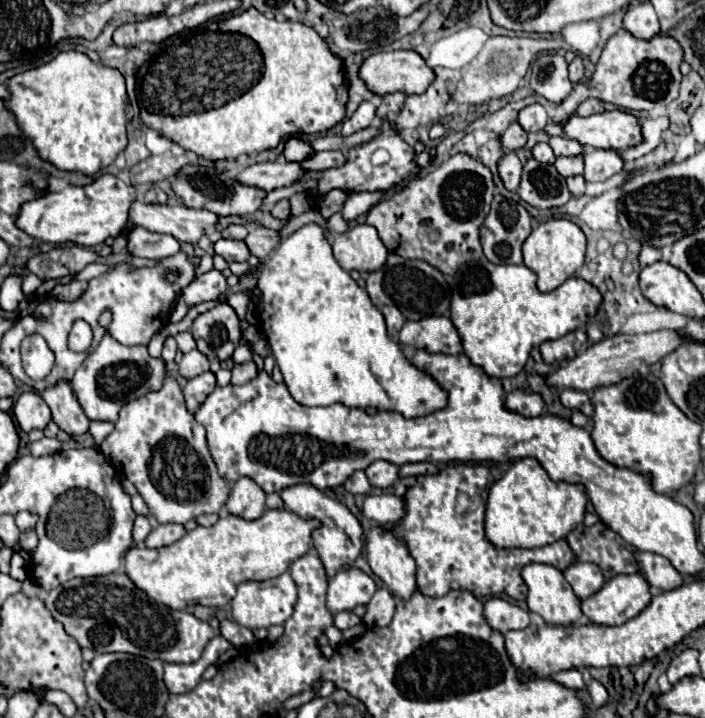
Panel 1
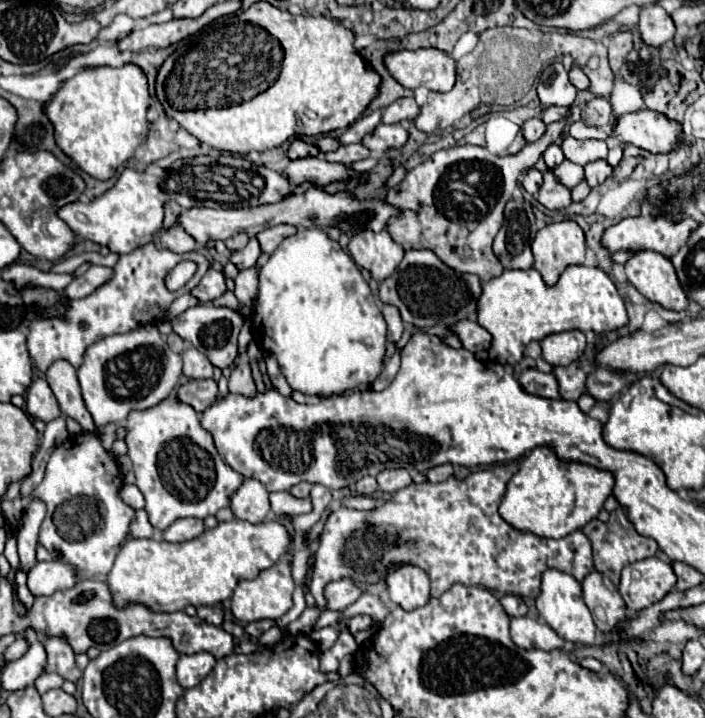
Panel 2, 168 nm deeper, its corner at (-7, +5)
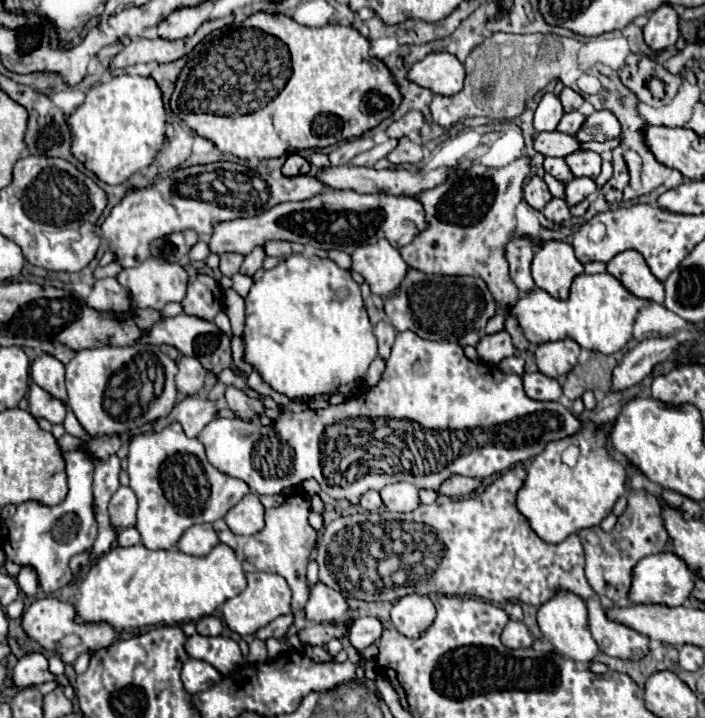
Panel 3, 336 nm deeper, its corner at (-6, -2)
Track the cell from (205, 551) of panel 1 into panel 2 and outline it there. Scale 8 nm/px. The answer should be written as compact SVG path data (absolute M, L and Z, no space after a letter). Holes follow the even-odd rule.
M233 519L229 523L219 523L215 529L207 529L203 535L185 543L167 543L167 541L157 541L157 539L129 537L121 545L115 565L105 581L109 585L109 591L113 595L113 605L117 609L123 609L129 603L139 603L151 611L173 613L173 611L183 611L187 605L193 605L193 607L217 605L233 595L237 581L255 579L259 571L275 565L289 551L289 545L291 545L291 539L289 539L287 529L279 525L275 519L267 519L257 525Z

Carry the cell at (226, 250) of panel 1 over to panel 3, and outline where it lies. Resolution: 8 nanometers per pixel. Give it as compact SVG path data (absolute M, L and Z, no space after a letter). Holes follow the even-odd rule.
M258 246L258 248L254 248L250 254L246 254L240 272L242 272L242 274L248 274L248 276L254 276L254 272L256 272L258 268L262 268L262 260L264 260L264 248Z

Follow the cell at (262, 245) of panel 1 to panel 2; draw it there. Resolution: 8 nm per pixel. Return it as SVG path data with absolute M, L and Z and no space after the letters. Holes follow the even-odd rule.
M275 225L275 227L267 227L265 231L261 231L261 233L257 235L257 239L259 239L259 243L261 243L261 251L271 255L271 253L277 249L277 245L279 245L283 239L295 235L295 231L297 231L297 229L291 227L291 225Z

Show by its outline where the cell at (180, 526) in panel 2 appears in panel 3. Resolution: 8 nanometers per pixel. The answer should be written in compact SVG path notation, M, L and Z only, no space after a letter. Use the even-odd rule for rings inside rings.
M194 524L178 540L178 550L192 554L192 556L204 556L216 544L218 544L218 536L212 524Z

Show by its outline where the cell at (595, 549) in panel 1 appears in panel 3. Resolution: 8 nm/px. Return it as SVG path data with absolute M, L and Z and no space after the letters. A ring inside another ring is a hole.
M632 488L628 490L626 512L618 518L612 532L604 532L600 526L594 526L594 528L582 530L580 538L586 552L586 578L590 586L598 596L602 598L606 596L614 602L620 598L626 598L626 592L630 588L630 572L634 564L648 554L662 552L668 542L668 534L662 524L656 496L644 490L632 490Z

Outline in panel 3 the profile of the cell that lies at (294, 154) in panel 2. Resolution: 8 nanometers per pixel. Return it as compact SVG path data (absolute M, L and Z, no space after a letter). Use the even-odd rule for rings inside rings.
M288 154L284 166L282 166L284 176L298 176L298 174L308 174L310 172L310 162L302 158L300 154Z

